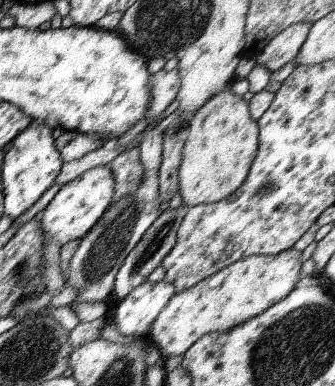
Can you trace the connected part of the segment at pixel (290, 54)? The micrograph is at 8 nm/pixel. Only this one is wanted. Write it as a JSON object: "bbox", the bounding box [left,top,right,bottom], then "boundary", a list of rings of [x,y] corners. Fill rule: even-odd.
{"bbox":[256,22,312,72],"boundary":[[[297,22],[280,31],[256,54],[257,64],[265,66],[270,72],[282,68],[297,56],[312,25],[311,22]]]}

